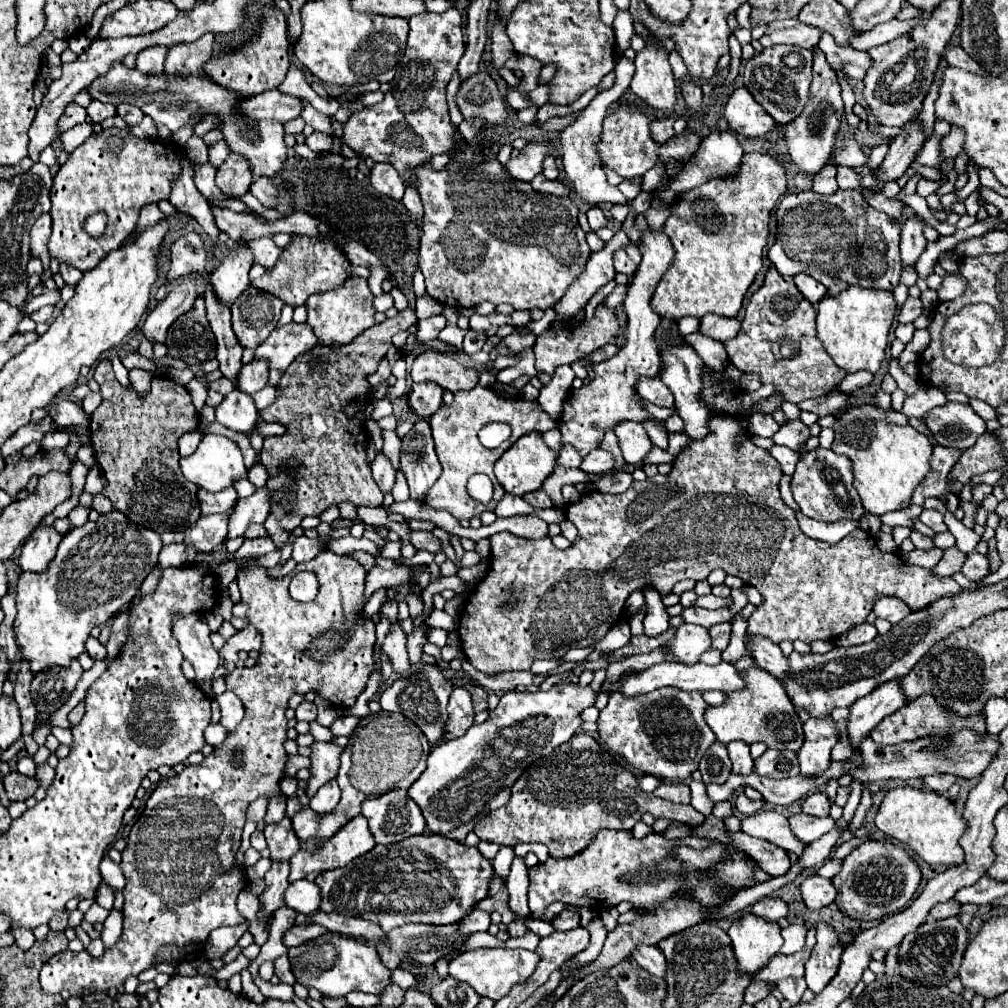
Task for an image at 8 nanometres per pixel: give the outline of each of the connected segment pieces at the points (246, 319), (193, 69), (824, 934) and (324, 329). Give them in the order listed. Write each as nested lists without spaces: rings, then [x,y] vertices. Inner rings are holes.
[[[248,287],[232,303],[232,329],[238,343],[256,349],[276,329],[284,303],[256,287]]]
[[[202,35],[198,41],[180,43],[168,49],[164,71],[168,75],[202,75],[202,65],[214,53],[214,35]]]
[[[820,921],[816,929],[818,929],[818,935],[816,935],[818,943],[814,947],[812,957],[806,963],[806,975],[804,975],[808,989],[814,991],[814,995],[820,993],[836,975],[840,965],[840,955],[842,955],[842,949],[836,947],[838,933],[834,931],[834,927]]]
[[[350,277],[344,285],[332,289],[332,291],[324,291],[324,293],[316,293],[310,295],[306,301],[306,309],[308,309],[308,325],[316,331],[316,337],[320,337],[322,343],[326,345],[348,345],[352,343],[362,331],[366,331],[368,327],[374,325],[374,305],[372,305],[372,291],[368,289],[366,279],[362,277]]]

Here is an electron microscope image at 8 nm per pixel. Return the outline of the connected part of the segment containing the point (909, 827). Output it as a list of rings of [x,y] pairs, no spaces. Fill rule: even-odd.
[[[896,787],[888,791],[880,803],[874,823],[882,833],[890,835],[902,845],[908,845],[928,865],[952,867],[964,861],[964,851],[958,839],[966,831],[966,823],[962,815],[956,811],[954,803],[934,791],[924,791],[914,787]]]

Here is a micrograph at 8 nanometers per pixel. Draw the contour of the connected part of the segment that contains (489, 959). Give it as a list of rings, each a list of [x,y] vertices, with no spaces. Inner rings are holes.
[[[472,949],[464,951],[458,957],[450,961],[450,977],[468,983],[478,995],[490,997],[492,1001],[500,1001],[504,995],[510,993],[510,989],[518,983],[524,983],[532,977],[536,971],[536,965],[540,963],[540,955],[536,951],[528,949]]]

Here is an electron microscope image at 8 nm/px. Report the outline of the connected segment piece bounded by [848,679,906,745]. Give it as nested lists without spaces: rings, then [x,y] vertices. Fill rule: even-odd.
[[[898,679],[886,681],[866,697],[858,699],[850,707],[850,715],[848,715],[850,745],[858,745],[860,739],[868,737],[872,727],[876,727],[886,715],[892,715],[904,705],[906,705],[906,695]]]

